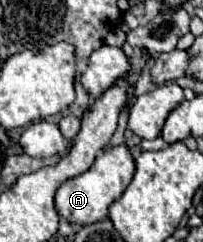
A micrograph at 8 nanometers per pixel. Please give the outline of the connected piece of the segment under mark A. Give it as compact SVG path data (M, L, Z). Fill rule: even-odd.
M118 145L118 147L110 147L106 151L102 151L94 165L78 175L78 177L72 177L68 179L66 183L60 185L60 189L56 191L56 209L58 213L74 223L74 225L92 225L96 221L102 221L108 217L108 207L110 203L114 203L128 187L128 183L132 181L132 175L136 171L136 165L134 165L134 159L132 159L132 153L126 145Z

